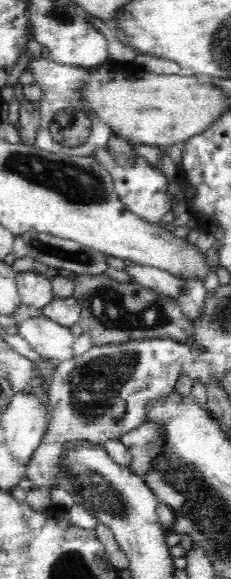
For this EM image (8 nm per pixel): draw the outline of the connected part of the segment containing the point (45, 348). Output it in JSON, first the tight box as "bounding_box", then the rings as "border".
{"bounding_box":[18,315,75,363],"border":[[[44,315],[26,318],[18,323],[18,332],[41,359],[60,363],[73,357],[72,347],[75,339],[70,329],[61,327]]]}

